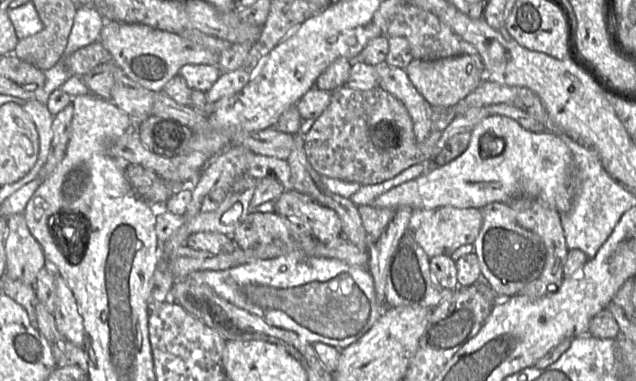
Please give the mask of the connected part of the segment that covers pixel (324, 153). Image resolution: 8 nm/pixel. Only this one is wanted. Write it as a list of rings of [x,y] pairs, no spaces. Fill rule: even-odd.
[[[341,86],[331,92],[330,104],[303,136],[305,155],[311,167],[321,176],[356,182],[363,186],[378,184],[414,164],[431,162],[437,141],[456,116],[456,109],[452,106],[430,106],[431,129],[426,139],[418,143],[406,107],[392,94],[380,86],[369,90]]]

